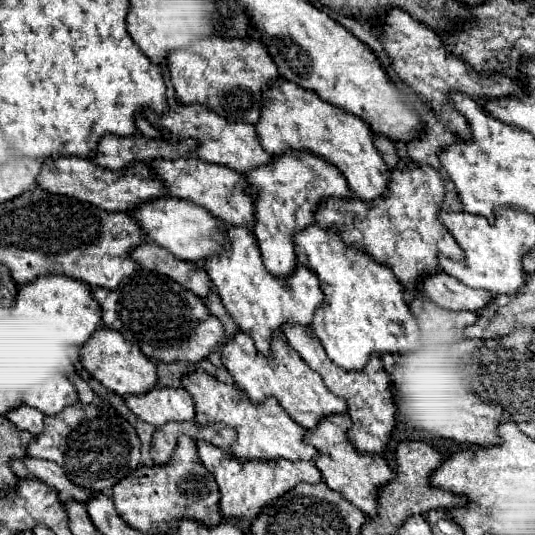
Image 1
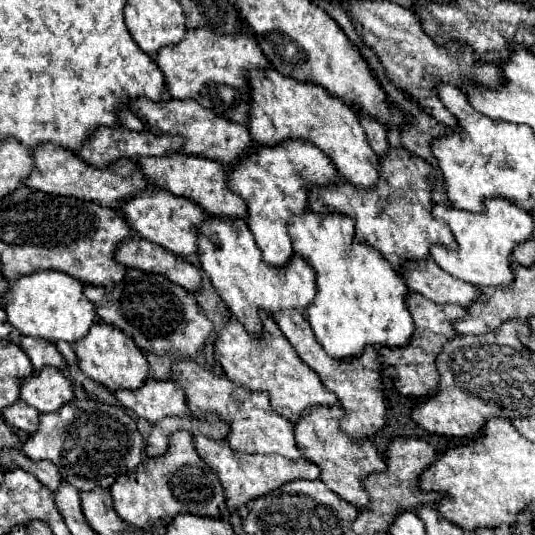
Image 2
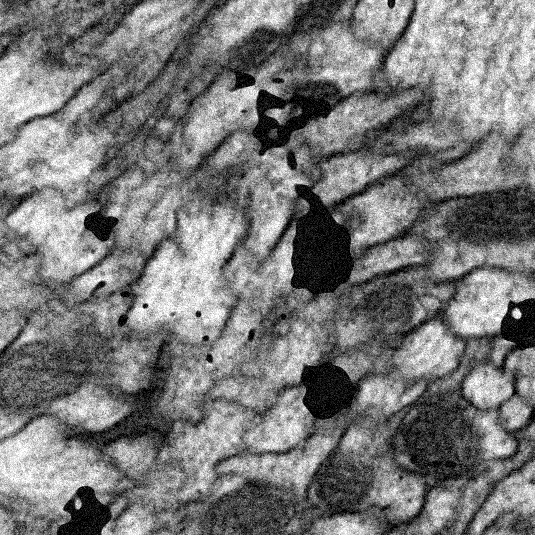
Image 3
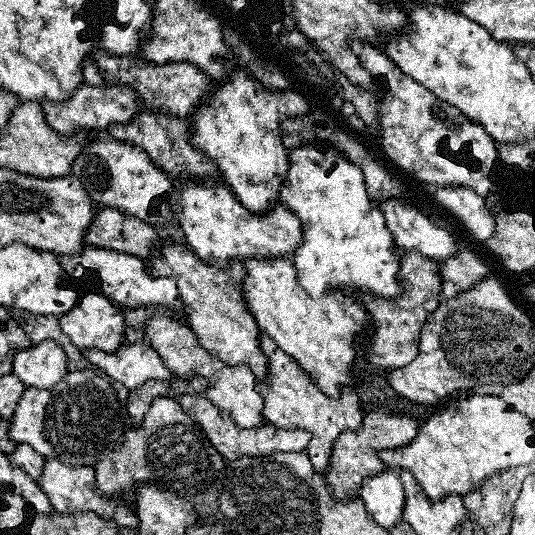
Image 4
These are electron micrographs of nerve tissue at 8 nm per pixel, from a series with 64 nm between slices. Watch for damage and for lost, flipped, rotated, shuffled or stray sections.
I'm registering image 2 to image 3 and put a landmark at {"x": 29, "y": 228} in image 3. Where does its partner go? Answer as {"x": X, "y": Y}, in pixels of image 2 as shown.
{"x": 505, "y": 228}

